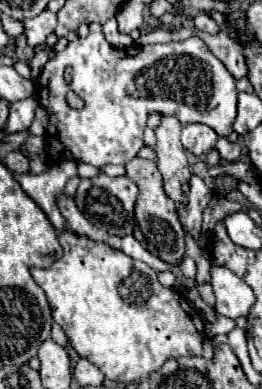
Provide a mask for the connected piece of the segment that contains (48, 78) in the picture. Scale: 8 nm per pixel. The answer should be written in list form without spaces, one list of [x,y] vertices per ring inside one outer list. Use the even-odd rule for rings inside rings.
[[[98,23],[90,25],[90,33],[84,39],[74,39],[68,47],[56,57],[52,57],[40,77],[38,77],[38,99],[50,111],[50,123],[46,129],[46,141],[52,153],[54,137],[61,141],[61,145],[70,151],[76,161],[90,163],[94,167],[102,167],[106,163],[128,163],[136,153],[144,147],[144,127],[148,113],[156,111],[162,115],[176,115],[182,125],[186,123],[204,123],[212,127],[218,135],[226,137],[232,131],[232,121],[236,117],[236,79],[228,73],[228,69],[218,61],[206,43],[200,37],[190,37],[186,41],[172,41],[164,45],[146,45],[146,47],[130,47],[128,49],[114,49],[104,39]],[[72,67],[72,83],[64,81],[64,69]],[[72,89],[80,99],[84,99],[84,109],[64,109],[64,97]]]

